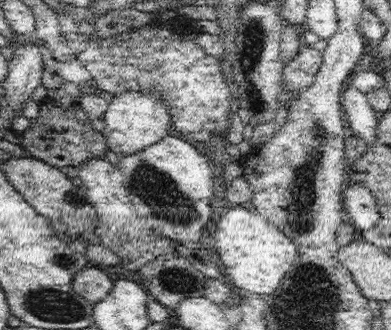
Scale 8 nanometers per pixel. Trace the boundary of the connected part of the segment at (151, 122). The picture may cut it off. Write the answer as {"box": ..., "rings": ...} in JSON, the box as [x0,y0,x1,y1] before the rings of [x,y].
{"box":[101,91,173,155],"rings":[[[124,91],[120,95],[114,95],[103,120],[105,126],[101,132],[107,139],[109,150],[117,155],[134,155],[164,139],[168,135],[168,129],[173,129],[167,105],[153,91]]]}

